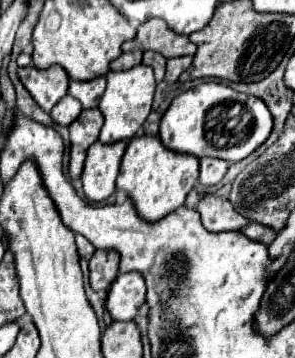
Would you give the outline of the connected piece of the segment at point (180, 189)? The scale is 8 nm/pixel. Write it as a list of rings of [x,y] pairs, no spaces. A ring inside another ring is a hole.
[[[135,135],[123,155],[121,173],[117,177],[117,189],[129,195],[141,219],[155,223],[185,203],[187,193],[197,183],[197,177],[199,159],[165,149],[155,135]]]

